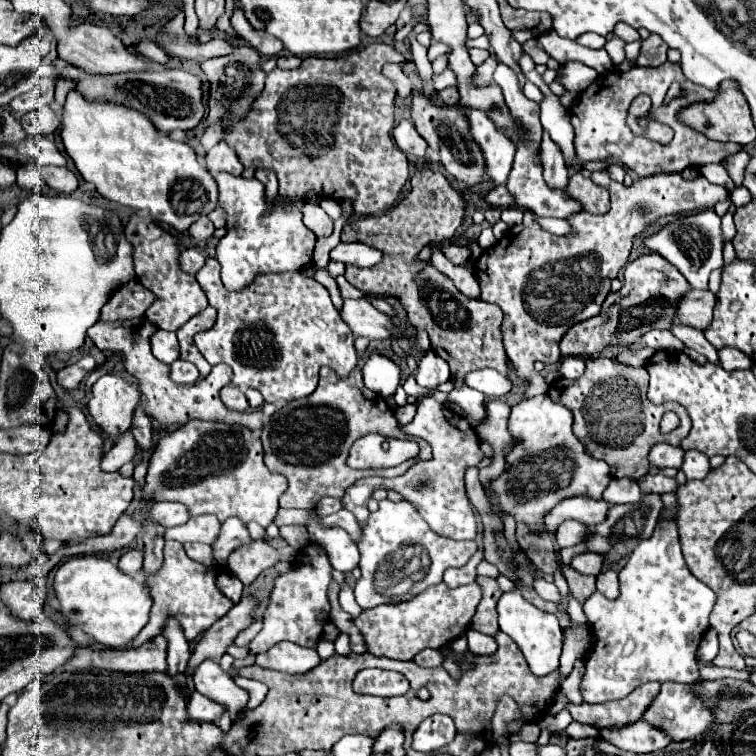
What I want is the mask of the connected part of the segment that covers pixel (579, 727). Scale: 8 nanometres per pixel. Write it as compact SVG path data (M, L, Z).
M571 722L571 734L567 734L569 738L595 738L599 734L597 728L581 724L581 722Z

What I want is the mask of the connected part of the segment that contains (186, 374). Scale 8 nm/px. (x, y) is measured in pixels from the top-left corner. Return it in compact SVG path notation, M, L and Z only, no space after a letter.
M175 360L171 364L171 372L169 372L169 378L175 382L175 384L195 384L199 380L199 370L189 364L189 362L183 362L183 360Z

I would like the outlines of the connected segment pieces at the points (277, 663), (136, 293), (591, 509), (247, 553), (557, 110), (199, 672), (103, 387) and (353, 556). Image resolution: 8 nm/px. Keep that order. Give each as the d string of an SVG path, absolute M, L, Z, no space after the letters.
M275 644L267 652L257 654L257 664L263 668L273 668L279 672L291 672L291 674L303 674L311 668L315 668L321 662L317 650L303 648L299 644Z
M129 280L119 290L113 292L111 300L103 306L101 318L103 322L119 322L119 320L133 320L145 316L145 310L153 302L153 292L143 288L139 280Z
M577 496L577 498L569 498L565 500L563 504L557 504L549 514L547 514L547 532L551 535L557 557L561 560L559 551L559 545L556 542L555 530L561 522L573 518L573 520L579 520L587 526L595 526L599 522L603 522L607 518L607 508L609 504L605 500L591 500L591 498L585 498L585 496Z
M255 540L251 544L243 544L243 548L237 548L229 556L227 566L247 586L265 568L271 568L277 562L293 562L295 554L297 554L295 548L289 548L289 546L285 546L285 548L273 548L267 542Z
M535 70L527 72L525 78L543 90L543 94L545 94L545 100L541 104L543 130L549 132L549 136L553 138L555 144L559 144L565 164L567 164L567 168L571 168L571 162L575 158L575 150L573 150L573 126L569 120L569 110L563 108L559 98L549 92L549 86L543 84L541 76Z
M201 662L193 674L195 690L219 704L227 704L232 723L238 718L238 712L247 704L247 692L235 686L229 672L223 672L217 662Z
M117 374L101 376L91 388L91 400L87 402L89 414L95 424L111 438L121 436L131 426L131 416L139 404L137 386L129 384Z
M317 518L311 520L311 524L307 524L307 530L309 530L309 538L311 542L319 542L329 558L331 558L331 564L341 570L341 572L351 572L355 566L359 566L359 550L355 546L355 542L349 538L349 534L343 530L343 528L321 528Z

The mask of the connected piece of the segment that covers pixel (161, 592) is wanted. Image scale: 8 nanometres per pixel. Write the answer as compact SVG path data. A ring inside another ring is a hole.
M165 542L165 562L163 562L161 570L151 580L147 580L151 586L151 596L153 596L151 618L149 618L147 626L139 632L139 636L131 642L131 646L139 646L139 644L155 638L157 634L161 634L161 628L165 624L163 620L169 614L177 616L187 640L195 640L213 622L217 622L221 616L225 616L231 610L233 602L217 590L217 586L215 586L217 572L219 572L217 568L207 568L207 566L191 560L179 542Z

